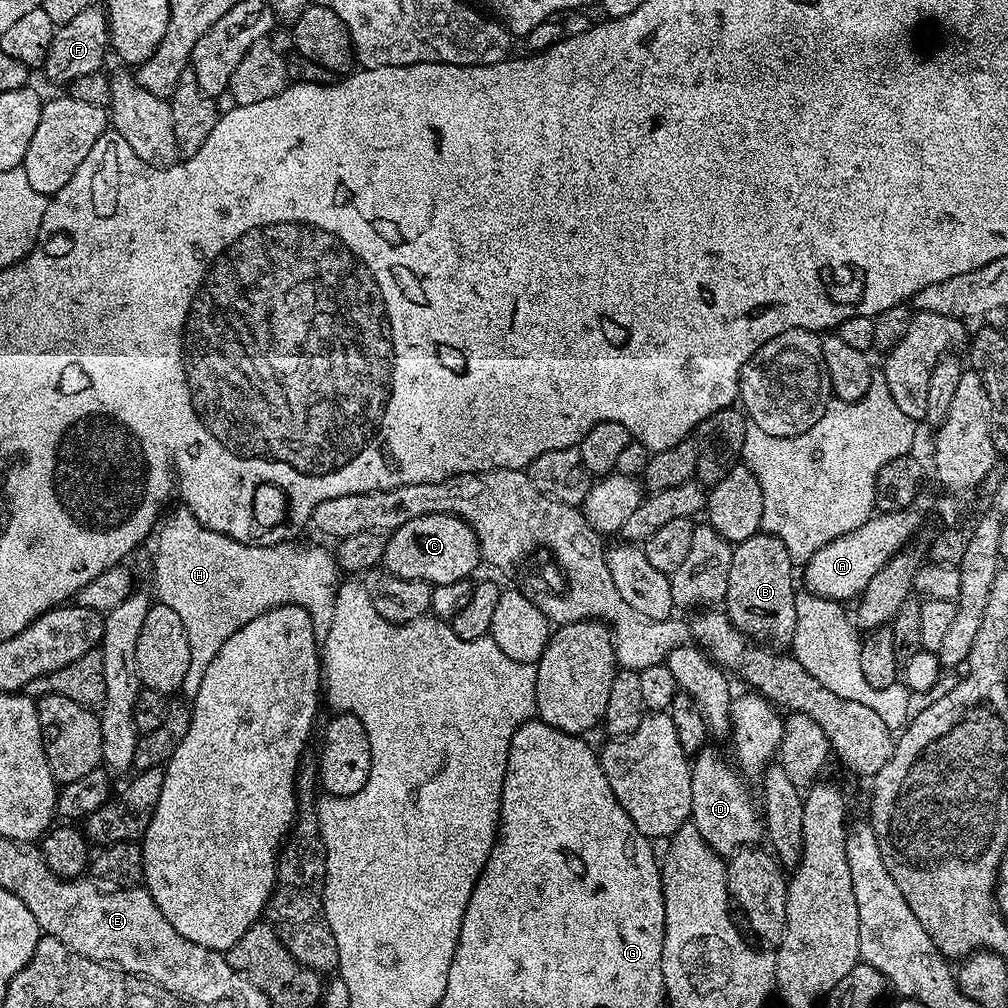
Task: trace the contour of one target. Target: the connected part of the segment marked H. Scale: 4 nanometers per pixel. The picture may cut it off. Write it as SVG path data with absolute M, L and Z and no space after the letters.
M180 506L177 509L177 512L169 511L163 517L158 535L155 537L155 599L170 606L170 610L174 610L178 618L182 618L182 626L186 626L186 638L190 642L190 670L186 670L186 678L182 678L182 686L179 689L185 696L185 701L191 702L196 699L198 686L202 686L202 674L206 674L206 666L214 662L214 654L222 650L222 642L226 642L230 634L246 626L246 622L258 618L260 614L266 614L268 610L287 604L305 608L312 616L317 641L322 642L326 638L330 622L334 622L336 590L342 583L341 573L336 567L336 557L329 549L327 552L324 548L295 548L295 543L292 542L271 546L243 544L202 526L189 508Z

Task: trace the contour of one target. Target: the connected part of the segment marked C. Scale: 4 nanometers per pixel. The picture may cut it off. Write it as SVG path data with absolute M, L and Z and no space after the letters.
M422 514L387 537L382 568L403 580L425 580L435 586L467 580L481 564L478 538L467 522L450 514Z

